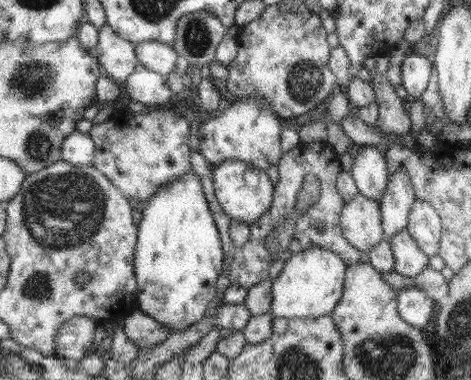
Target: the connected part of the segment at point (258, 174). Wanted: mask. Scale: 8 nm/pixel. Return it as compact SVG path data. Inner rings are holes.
M229 159L220 163L212 173L217 201L230 219L250 225L271 207L274 186L262 169L257 169L250 163L238 159Z

